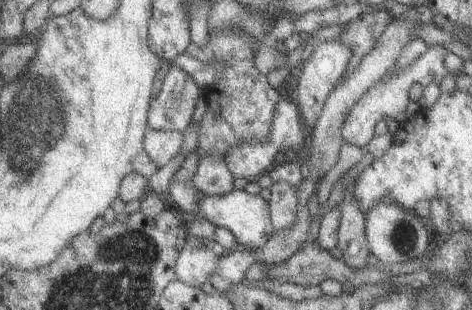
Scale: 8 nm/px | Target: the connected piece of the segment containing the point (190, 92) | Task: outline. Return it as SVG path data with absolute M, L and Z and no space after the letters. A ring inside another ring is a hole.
M170 66L158 95L150 102L148 127L183 133L192 121L202 89L188 73Z

